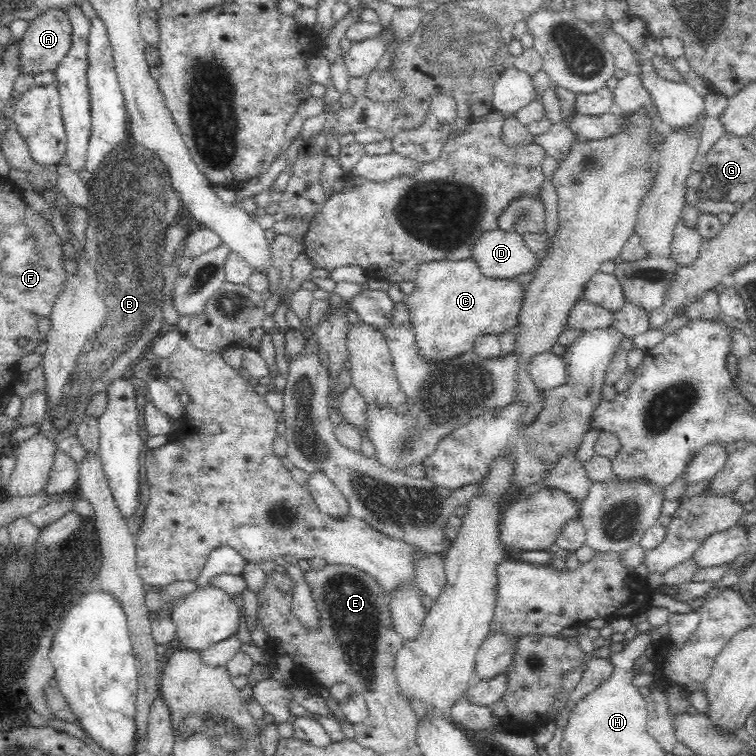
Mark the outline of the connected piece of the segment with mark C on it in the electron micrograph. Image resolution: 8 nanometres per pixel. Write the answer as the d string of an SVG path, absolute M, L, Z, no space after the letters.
M472 257L464 260L444 259L422 263L418 267L414 291L407 303L420 355L434 363L448 361L468 350L473 350L478 336L488 334L500 336L506 331L515 331L519 324L525 288L526 284L522 284L518 276L514 278L486 276L479 268L479 263Z

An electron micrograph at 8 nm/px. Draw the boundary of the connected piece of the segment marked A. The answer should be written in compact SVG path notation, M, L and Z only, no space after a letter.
M50 8L31 19L19 42L21 72L35 75L38 72L54 70L72 46L72 33L73 28L68 12L60 8Z

